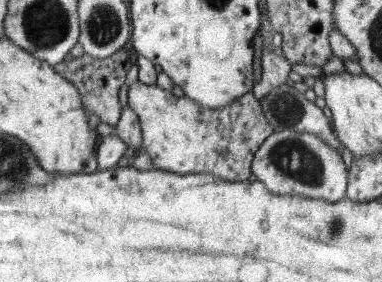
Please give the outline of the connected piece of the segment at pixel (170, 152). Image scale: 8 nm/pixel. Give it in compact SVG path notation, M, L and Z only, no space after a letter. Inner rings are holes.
M139 80L129 86L127 94L128 105L135 111L140 122L143 149L151 157L155 169L183 175L205 173L231 182L247 181L252 174L255 151L274 134L274 128L266 119L256 91L236 98L223 108L207 108L186 96L177 97L156 84L148 85Z

